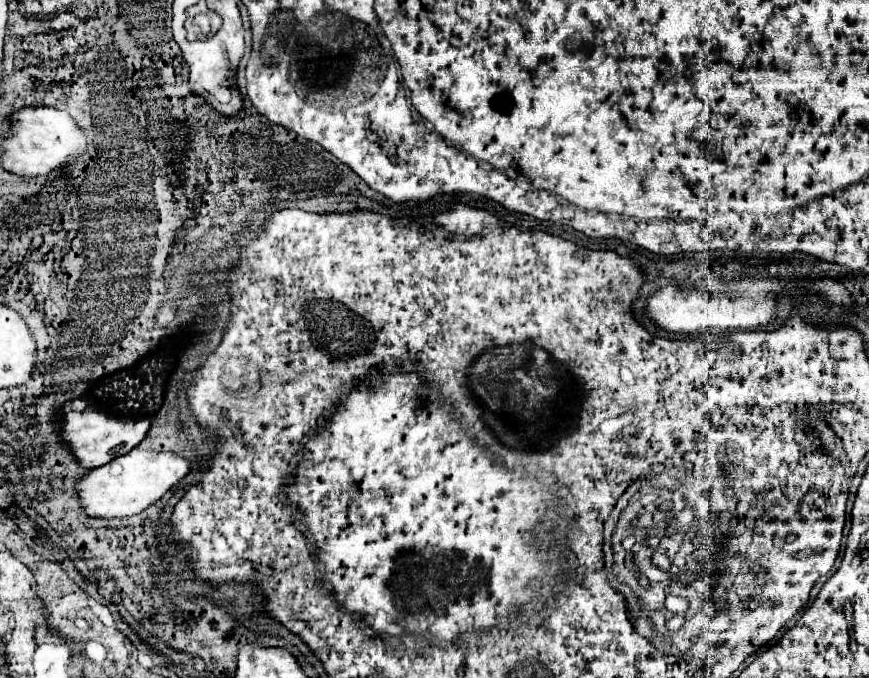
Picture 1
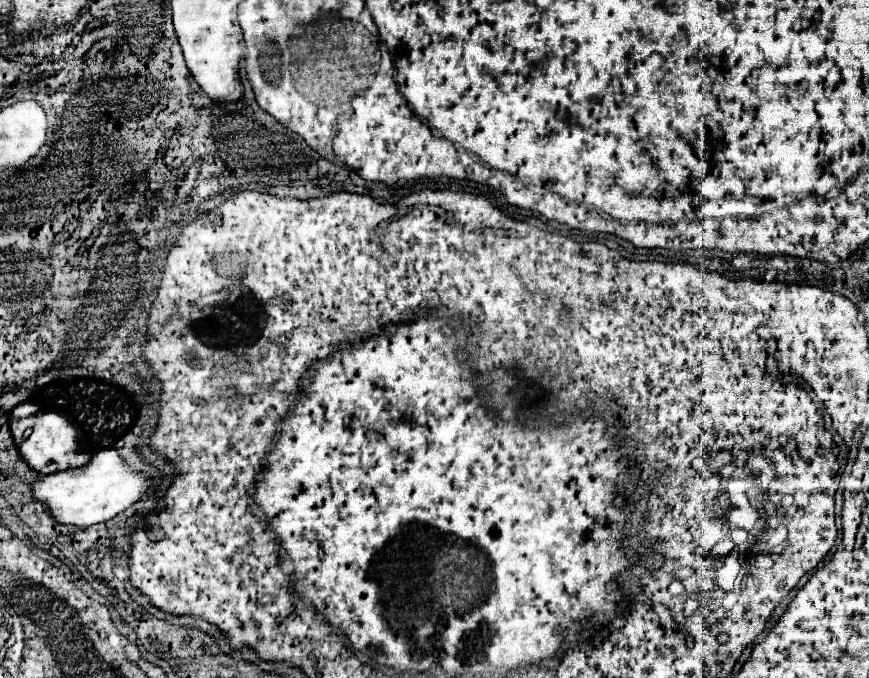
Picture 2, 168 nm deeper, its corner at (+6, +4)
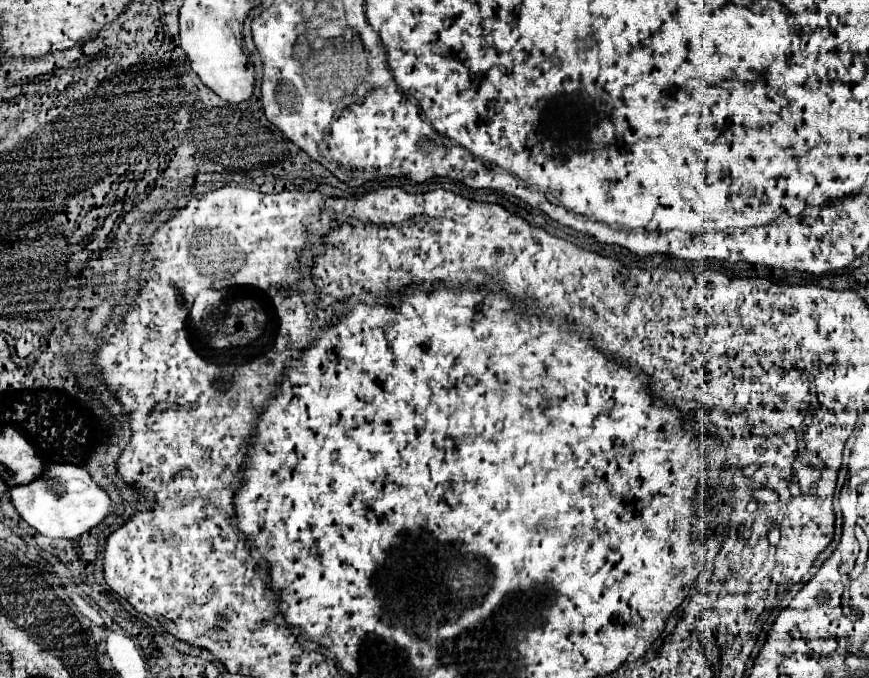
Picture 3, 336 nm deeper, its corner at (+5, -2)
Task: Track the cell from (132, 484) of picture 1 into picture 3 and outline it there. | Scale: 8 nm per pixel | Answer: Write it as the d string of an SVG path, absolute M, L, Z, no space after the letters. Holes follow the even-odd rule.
M70 463L50 465L44 477L28 485L12 487L12 503L28 525L32 525L38 533L54 539L74 539L82 533L88 533L114 511L114 501L110 499L108 491L104 491L82 465Z

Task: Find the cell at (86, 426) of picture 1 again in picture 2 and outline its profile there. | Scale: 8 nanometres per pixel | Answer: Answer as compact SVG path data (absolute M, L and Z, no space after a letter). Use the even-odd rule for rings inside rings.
M35 393L27 401L19 403L9 413L9 429L11 429L11 435L15 439L15 445L19 447L19 453L23 455L23 459L27 459L29 467L33 471L39 471L41 475L51 475L55 471L81 467L93 455L91 451L87 451L81 445L79 431L69 421L65 421L63 415L59 415L55 411L45 411L45 405L37 403Z

